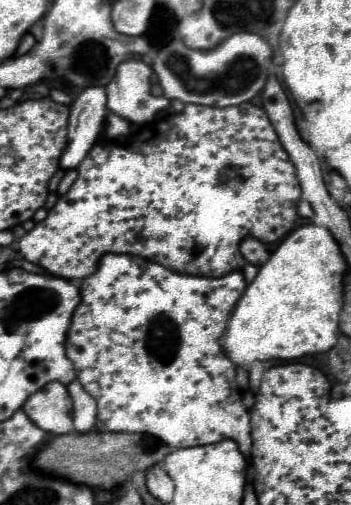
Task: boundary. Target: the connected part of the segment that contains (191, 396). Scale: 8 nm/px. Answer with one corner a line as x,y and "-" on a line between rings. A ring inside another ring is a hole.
105,254
99,260
97,272
81,282
83,300
67,332
67,358
73,362
81,386
97,400
99,420
107,430
151,434
171,448
189,448
233,438
239,450
249,456
249,412
241,398
235,398
239,394
235,366
221,354
219,346
221,330
225,330
225,322
229,322
229,310
233,310
233,302
241,298
245,286
247,282
241,270
221,278
209,278
177,274
157,262
131,254
-
123,338
131,338
135,344
125,344

